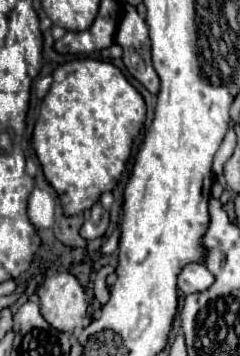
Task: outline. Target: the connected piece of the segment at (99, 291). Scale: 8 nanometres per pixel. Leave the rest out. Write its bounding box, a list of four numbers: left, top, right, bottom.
[93,265,115,305]

